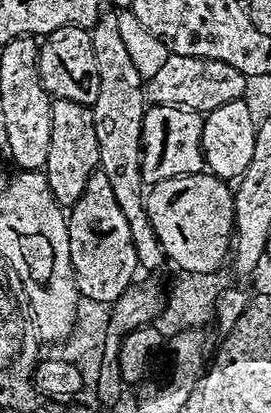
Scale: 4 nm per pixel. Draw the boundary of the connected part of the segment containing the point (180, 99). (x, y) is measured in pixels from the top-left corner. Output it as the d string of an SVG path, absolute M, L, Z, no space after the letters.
M171 53L153 78L146 80L145 87L147 91L151 90L152 104L170 103L172 107L187 107L190 111L206 113L243 99L246 81L247 76L241 73L241 69L233 69L233 65L225 61Z

